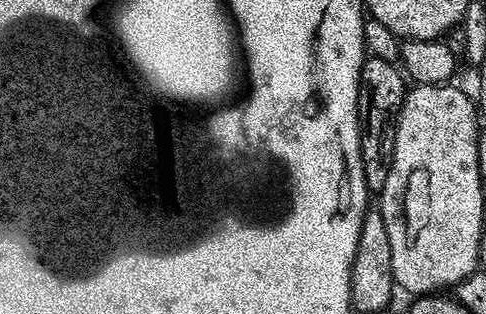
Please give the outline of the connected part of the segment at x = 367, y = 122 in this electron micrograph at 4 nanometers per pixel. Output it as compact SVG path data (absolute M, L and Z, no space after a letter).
M367 57L364 58L363 68L359 74L359 152L367 190L371 193L382 191L385 177L389 177L397 121L401 113L401 105L409 90L404 72L394 62L392 63L387 59Z

